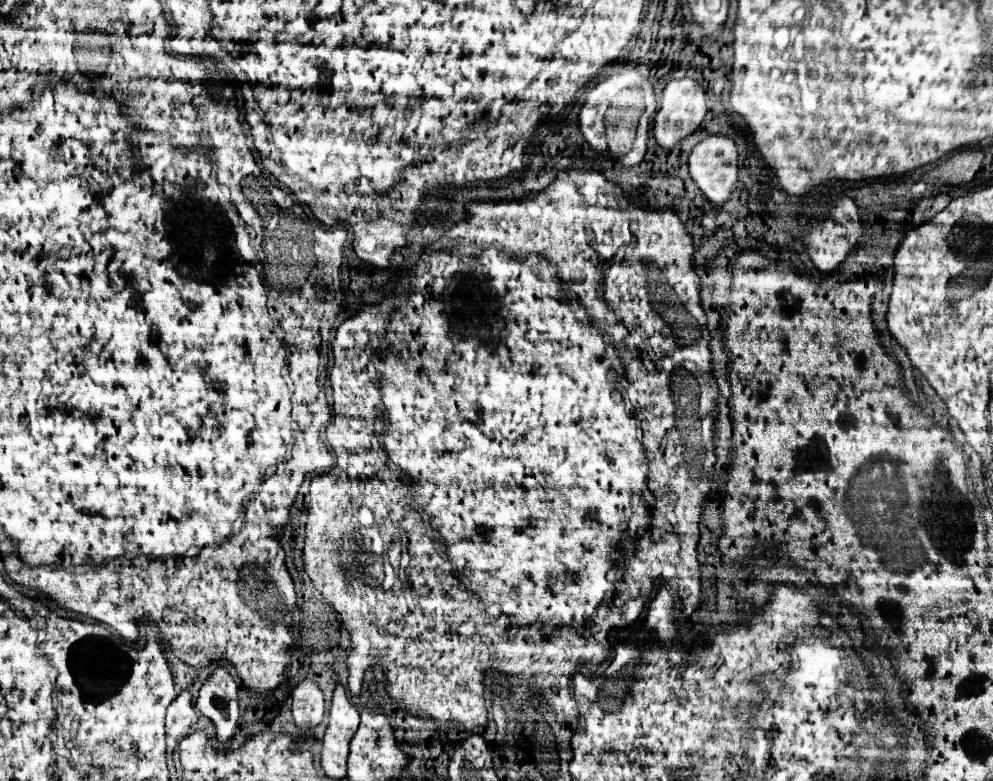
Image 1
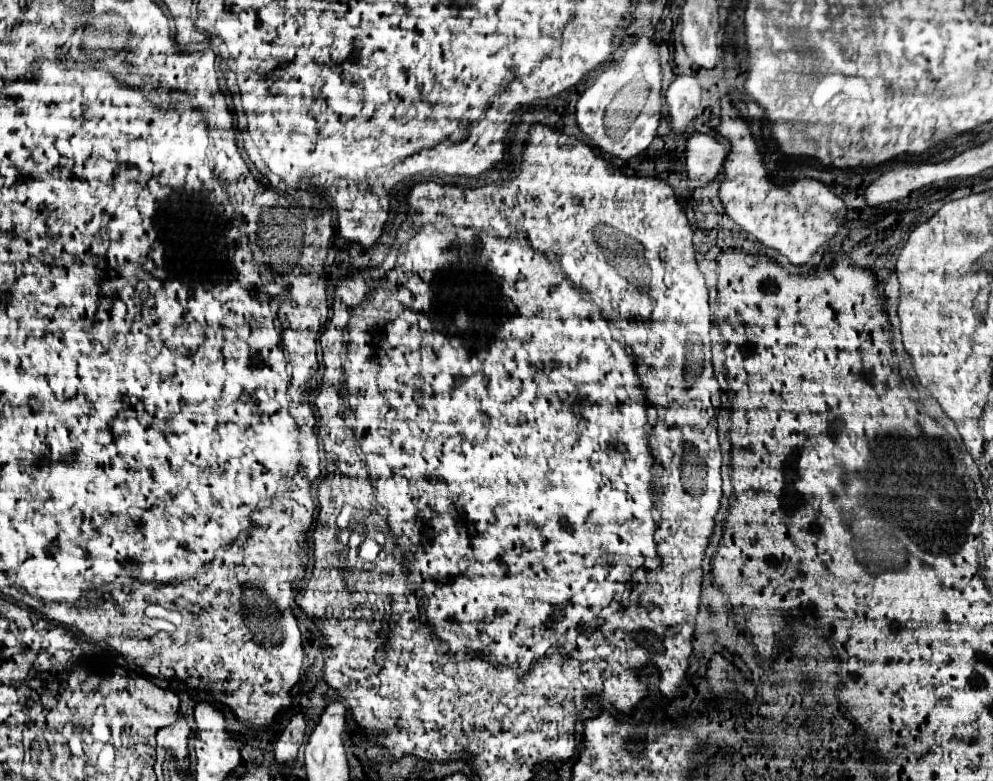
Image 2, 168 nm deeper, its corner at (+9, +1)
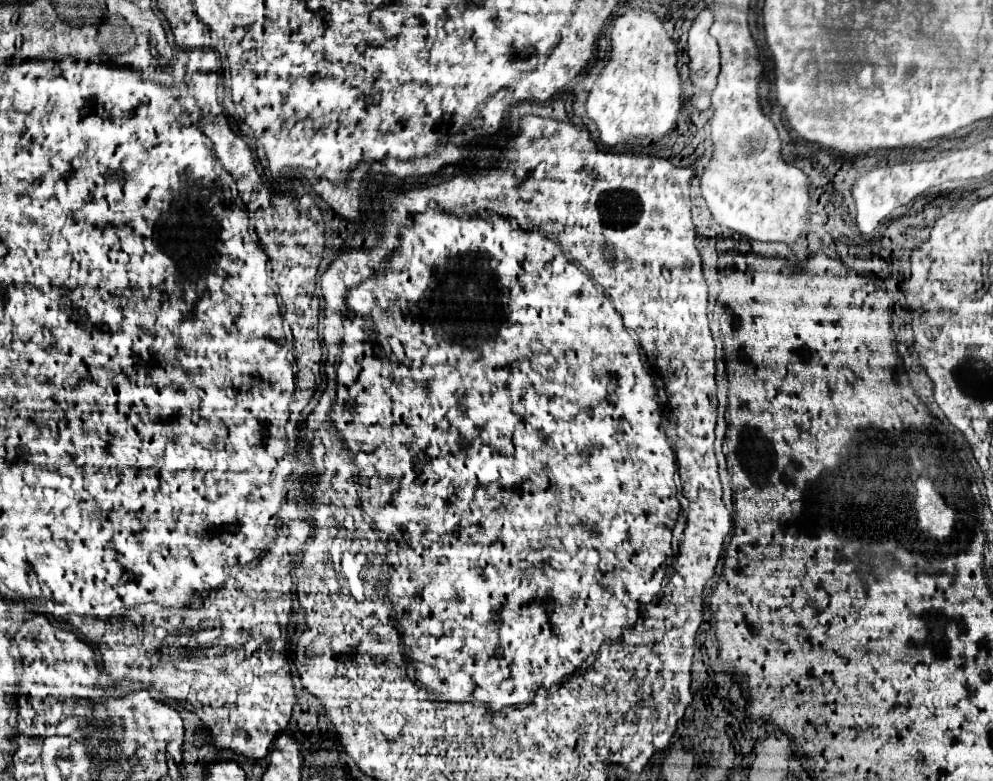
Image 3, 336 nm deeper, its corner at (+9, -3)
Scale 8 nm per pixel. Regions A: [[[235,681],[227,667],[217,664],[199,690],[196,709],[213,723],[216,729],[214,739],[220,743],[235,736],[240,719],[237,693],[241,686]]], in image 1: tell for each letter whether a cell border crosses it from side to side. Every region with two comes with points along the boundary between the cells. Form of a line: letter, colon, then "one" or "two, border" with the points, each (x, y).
A: one

